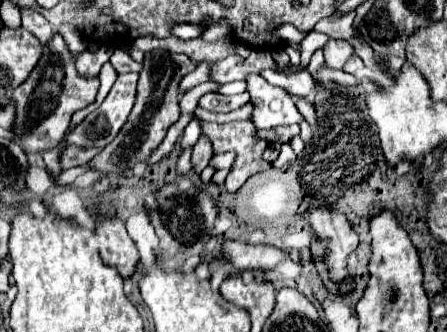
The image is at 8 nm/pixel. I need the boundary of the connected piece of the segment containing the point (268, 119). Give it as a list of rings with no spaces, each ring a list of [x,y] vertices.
[[[247,75],[247,93],[251,95],[249,103],[253,105],[251,123],[257,129],[271,129],[279,125],[300,125],[300,137],[304,143],[311,143],[313,130],[303,115],[295,109],[291,95],[275,85],[269,85],[261,75]]]

